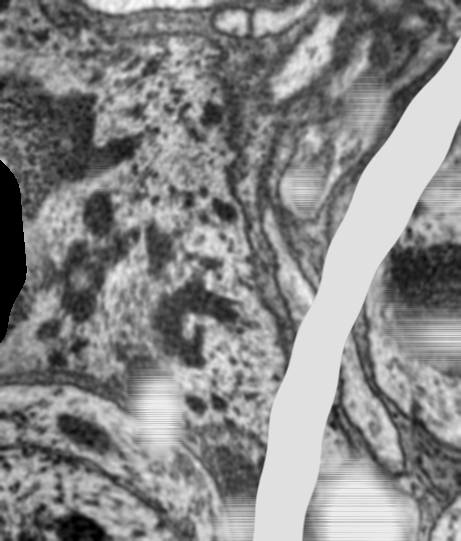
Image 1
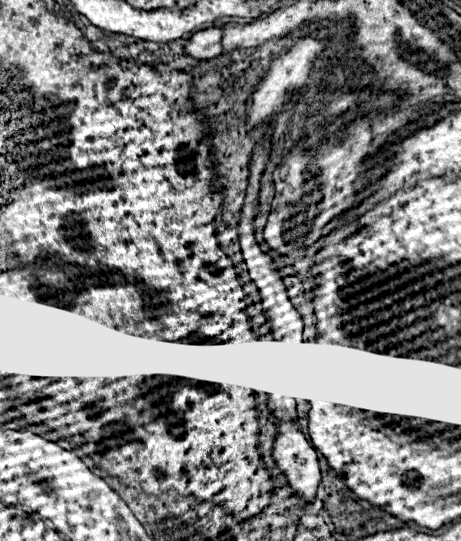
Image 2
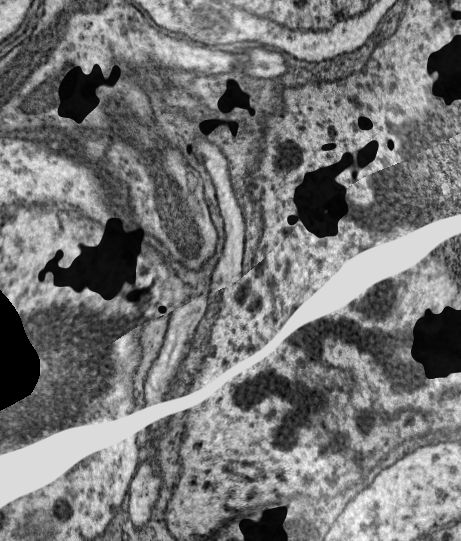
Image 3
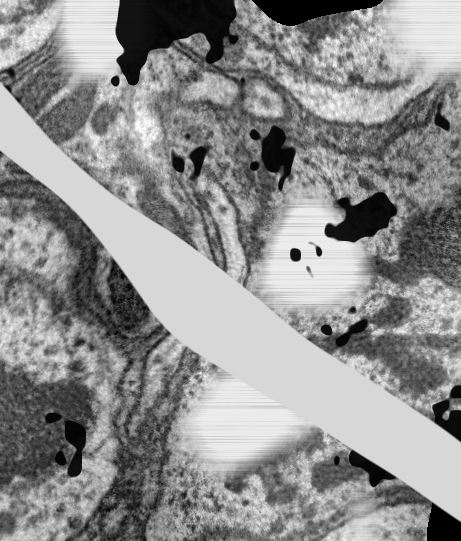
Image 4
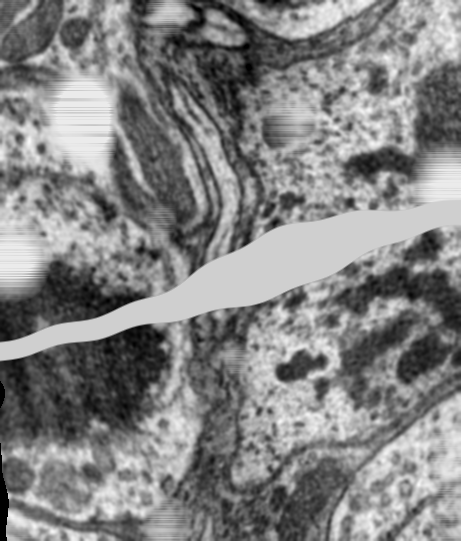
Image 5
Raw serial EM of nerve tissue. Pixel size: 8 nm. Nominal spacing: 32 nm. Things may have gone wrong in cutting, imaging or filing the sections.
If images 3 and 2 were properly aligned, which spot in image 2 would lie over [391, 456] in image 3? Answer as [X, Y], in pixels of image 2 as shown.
[64, 441]

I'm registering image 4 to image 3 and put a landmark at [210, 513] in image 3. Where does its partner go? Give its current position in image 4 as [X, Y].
[183, 534]

